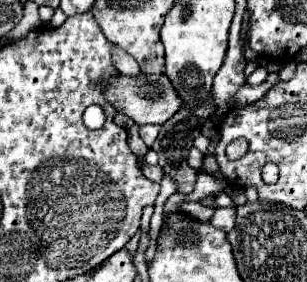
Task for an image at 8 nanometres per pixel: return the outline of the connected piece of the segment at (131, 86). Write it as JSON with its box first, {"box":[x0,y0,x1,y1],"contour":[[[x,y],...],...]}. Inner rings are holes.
{"box":[105,74,183,124],"contour":[[[119,74],[107,84],[105,90],[107,102],[113,104],[113,108],[125,116],[129,116],[137,124],[163,124],[167,122],[183,104],[179,94],[175,92],[171,80],[167,74],[139,74],[139,76],[125,76]]]}

